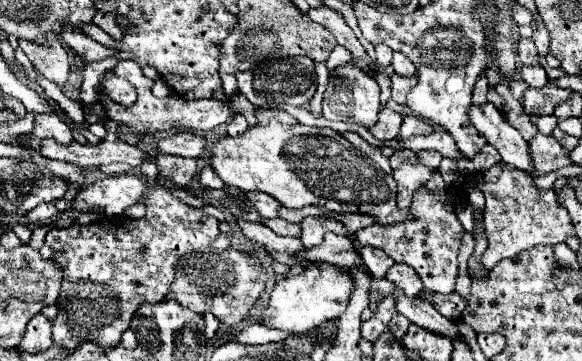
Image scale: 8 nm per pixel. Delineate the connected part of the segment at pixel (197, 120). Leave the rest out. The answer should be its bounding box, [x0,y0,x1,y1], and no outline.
[96,60,234,132]

